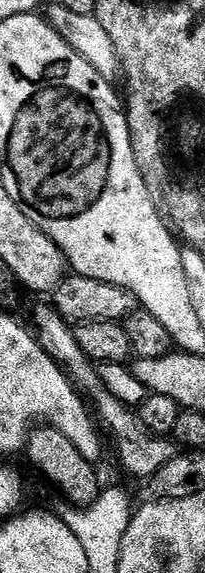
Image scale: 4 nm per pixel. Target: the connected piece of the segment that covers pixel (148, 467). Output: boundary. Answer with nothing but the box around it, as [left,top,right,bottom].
[31,302,175,478]

